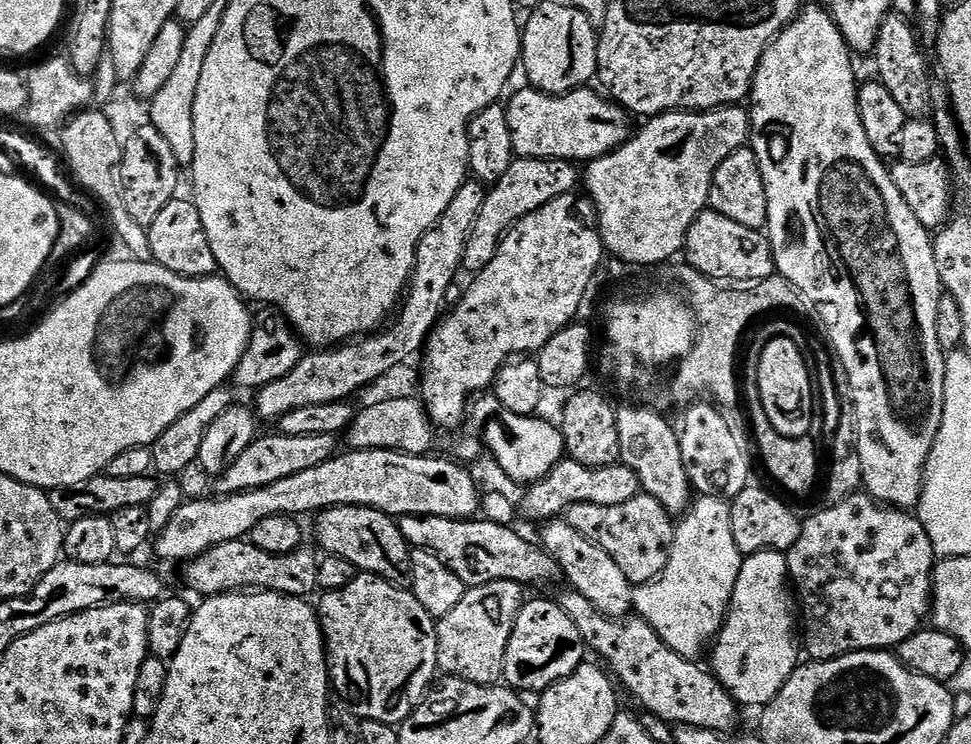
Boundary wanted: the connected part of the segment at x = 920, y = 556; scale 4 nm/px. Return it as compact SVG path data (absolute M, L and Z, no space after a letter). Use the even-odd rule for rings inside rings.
M857 494L846 498L846 502L829 504L821 507L821 512L813 514L809 520L805 519L800 526L798 542L787 552L788 574L791 587L798 597L798 612L802 617L802 648L808 652L813 661L836 660L839 656L844 656L847 652L870 652L873 650L896 650L899 649L906 638L910 638L914 633L921 631L926 617L930 612L932 602L932 572L937 566L938 557L934 546L930 542L930 534L922 526L919 515L903 508L893 508L885 506L873 496L867 494Z

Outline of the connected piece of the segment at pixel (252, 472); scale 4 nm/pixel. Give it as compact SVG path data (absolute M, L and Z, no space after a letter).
M298 434L297 436L257 435L256 440L238 457L238 462L230 466L220 476L215 477L217 493L230 496L234 492L245 492L251 488L270 486L270 482L278 482L278 478L290 478L290 474L299 474L302 470L310 470L314 466L322 466L331 456L337 455L338 442L336 436L330 434Z

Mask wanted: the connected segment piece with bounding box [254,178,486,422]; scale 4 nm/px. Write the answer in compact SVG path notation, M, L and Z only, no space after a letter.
M465 180L458 194L454 194L454 202L446 206L440 221L420 239L412 277L408 279L402 303L391 323L351 342L305 354L298 366L294 366L294 370L286 374L286 378L278 378L278 382L270 382L270 386L255 393L254 411L261 421L279 422L286 414L290 414L290 410L298 410L302 406L323 406L325 402L339 400L351 401L355 392L360 392L363 388L370 387L375 380L390 375L395 368L402 367L415 352L417 355L423 349L428 342L428 336L436 329L446 311L444 299L447 298L456 275L461 275L464 251L474 230L474 222L478 222L485 191L485 185L476 180Z

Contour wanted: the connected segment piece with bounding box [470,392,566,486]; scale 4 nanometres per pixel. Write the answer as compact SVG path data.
M486 392L473 399L470 410L478 422L484 423L482 444L490 455L496 459L496 464L516 484L531 486L544 480L558 462L565 459L564 436L559 427L551 425L539 416L519 416L511 413L499 398Z

